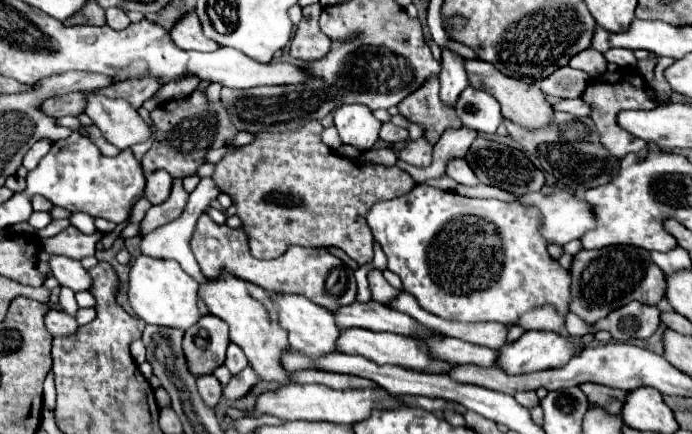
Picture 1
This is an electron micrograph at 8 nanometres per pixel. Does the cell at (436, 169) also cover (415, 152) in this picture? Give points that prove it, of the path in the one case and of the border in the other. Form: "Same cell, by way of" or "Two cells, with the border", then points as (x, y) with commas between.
Two cells, with the border (398, 160), (402, 160), (407, 164), (418, 166), (421, 168), (429, 167), (429, 164), (431, 164), (431, 162), (433, 161), (434, 145)

